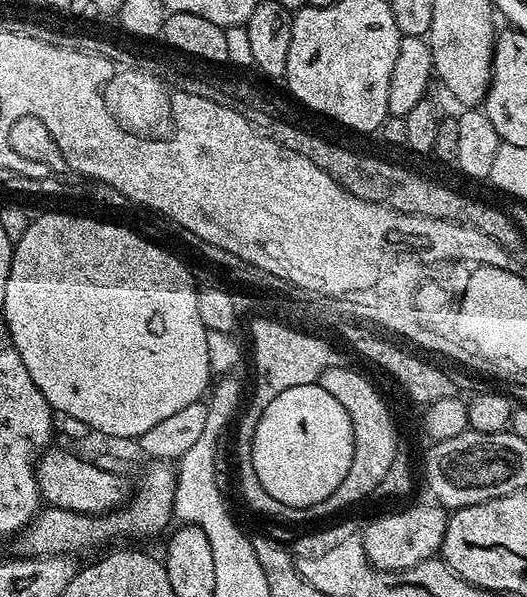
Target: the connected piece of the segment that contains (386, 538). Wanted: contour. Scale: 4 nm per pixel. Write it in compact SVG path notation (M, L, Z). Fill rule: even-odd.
M428 501L420 507L407 507L404 511L395 511L392 515L383 515L380 519L375 519L367 528L361 531L363 537L363 548L367 554L367 560L371 562L372 567L379 571L404 571L413 565L423 563L426 559L434 559L440 554L445 537L445 529L449 515L442 506Z

